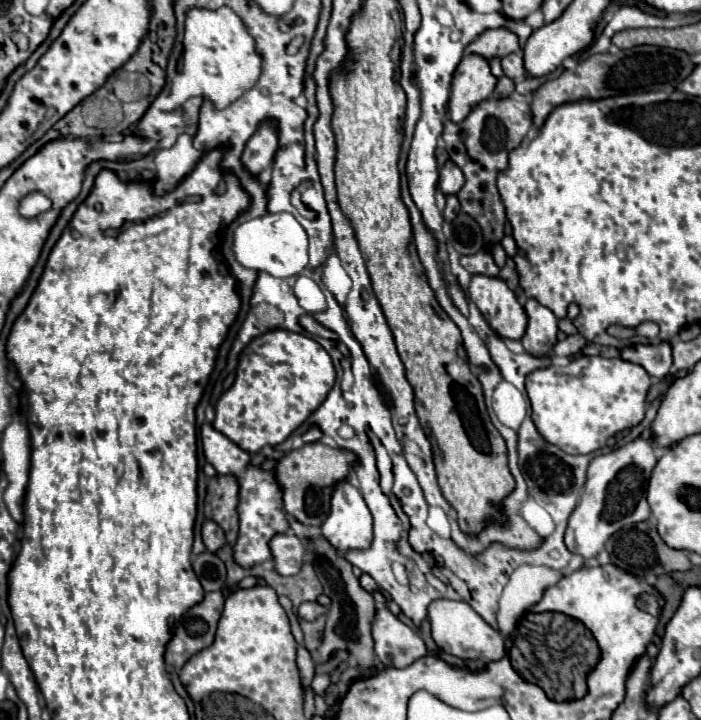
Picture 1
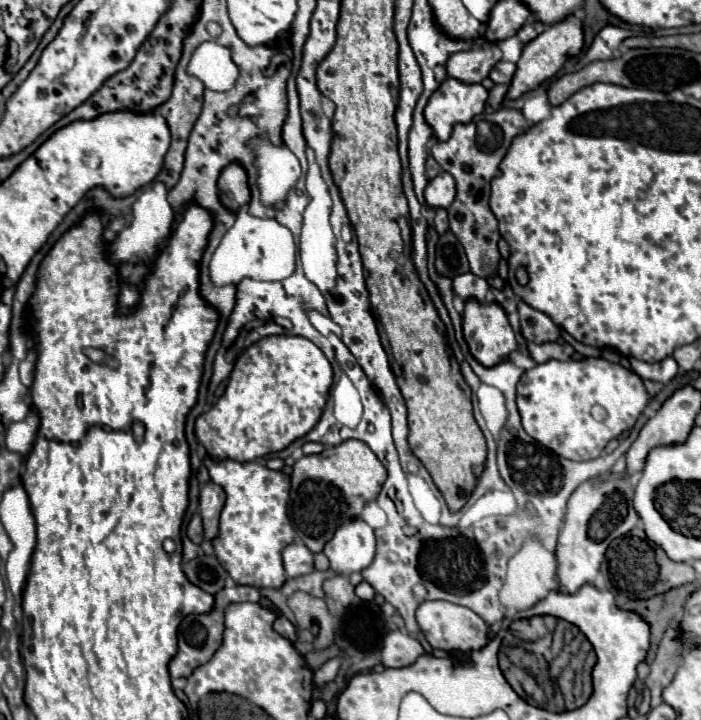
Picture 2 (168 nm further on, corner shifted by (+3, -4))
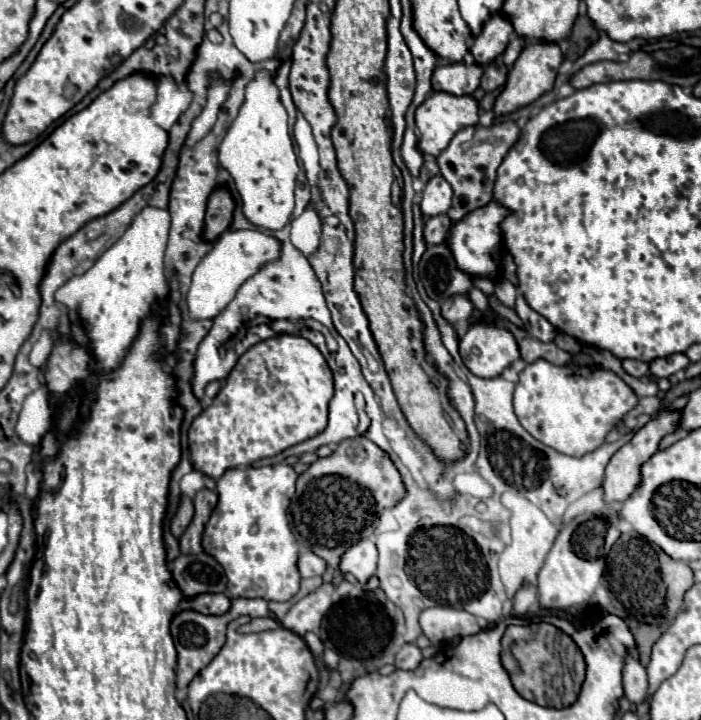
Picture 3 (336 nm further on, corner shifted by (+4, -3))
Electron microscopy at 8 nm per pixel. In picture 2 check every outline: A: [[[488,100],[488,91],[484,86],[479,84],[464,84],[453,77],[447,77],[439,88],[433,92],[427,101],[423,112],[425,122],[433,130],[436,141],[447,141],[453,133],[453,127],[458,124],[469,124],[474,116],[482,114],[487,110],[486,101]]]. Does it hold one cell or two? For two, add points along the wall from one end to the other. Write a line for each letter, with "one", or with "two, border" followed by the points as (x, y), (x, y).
A: one

